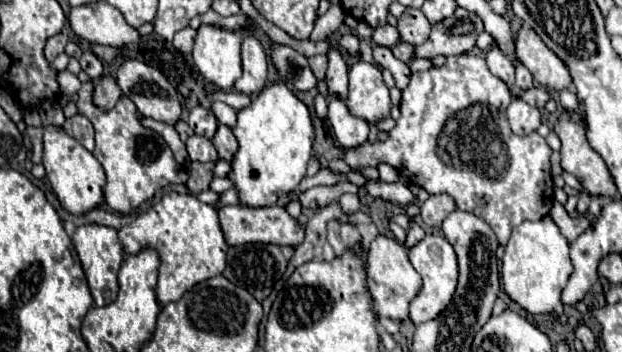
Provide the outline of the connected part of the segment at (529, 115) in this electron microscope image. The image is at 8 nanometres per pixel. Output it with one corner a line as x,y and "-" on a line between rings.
515,96
507,108
507,120
509,120
511,130
521,136
521,134
531,134
539,128
541,114
535,106
529,106
527,102

